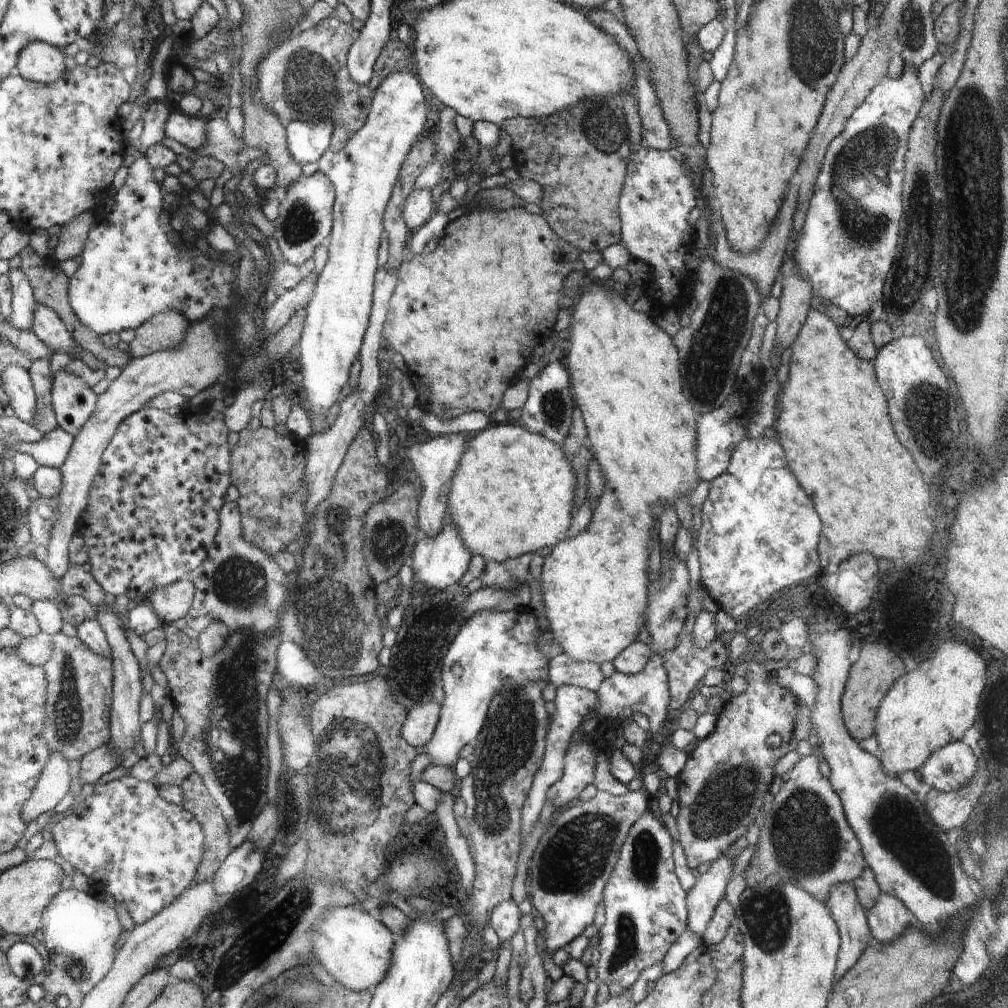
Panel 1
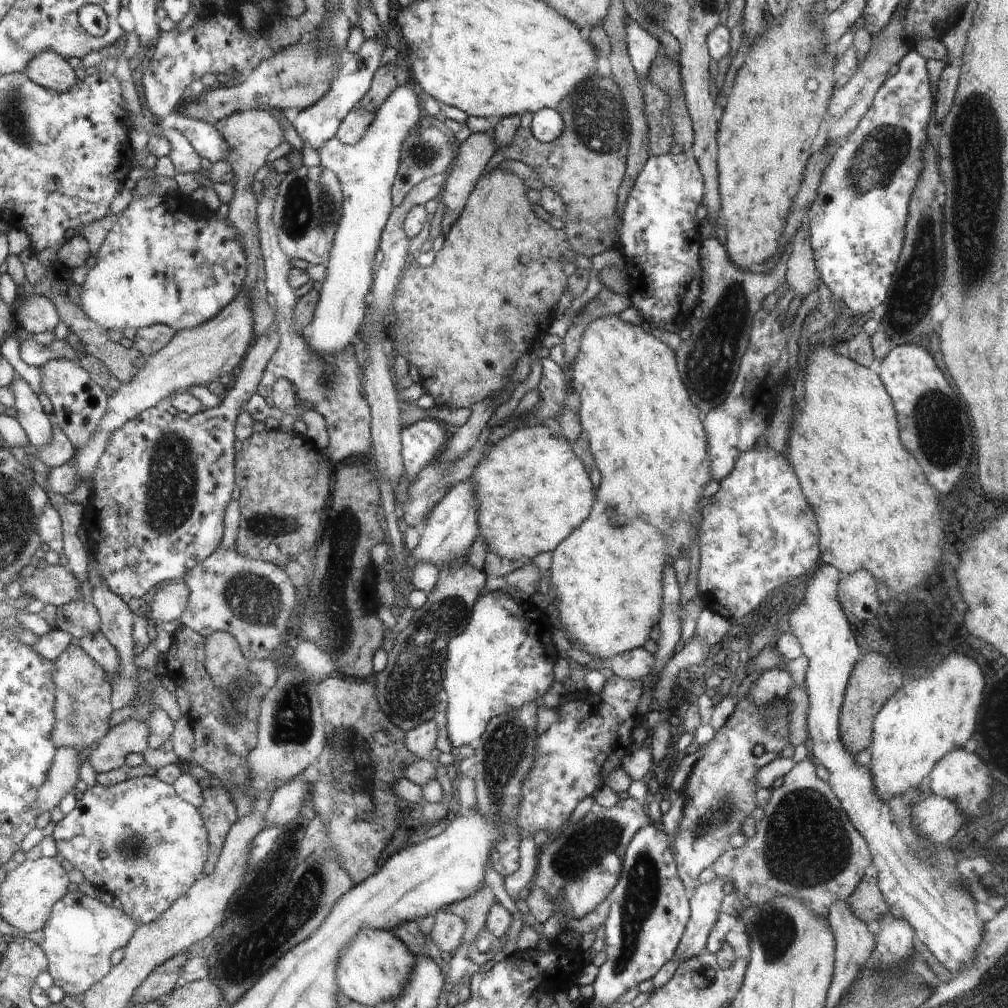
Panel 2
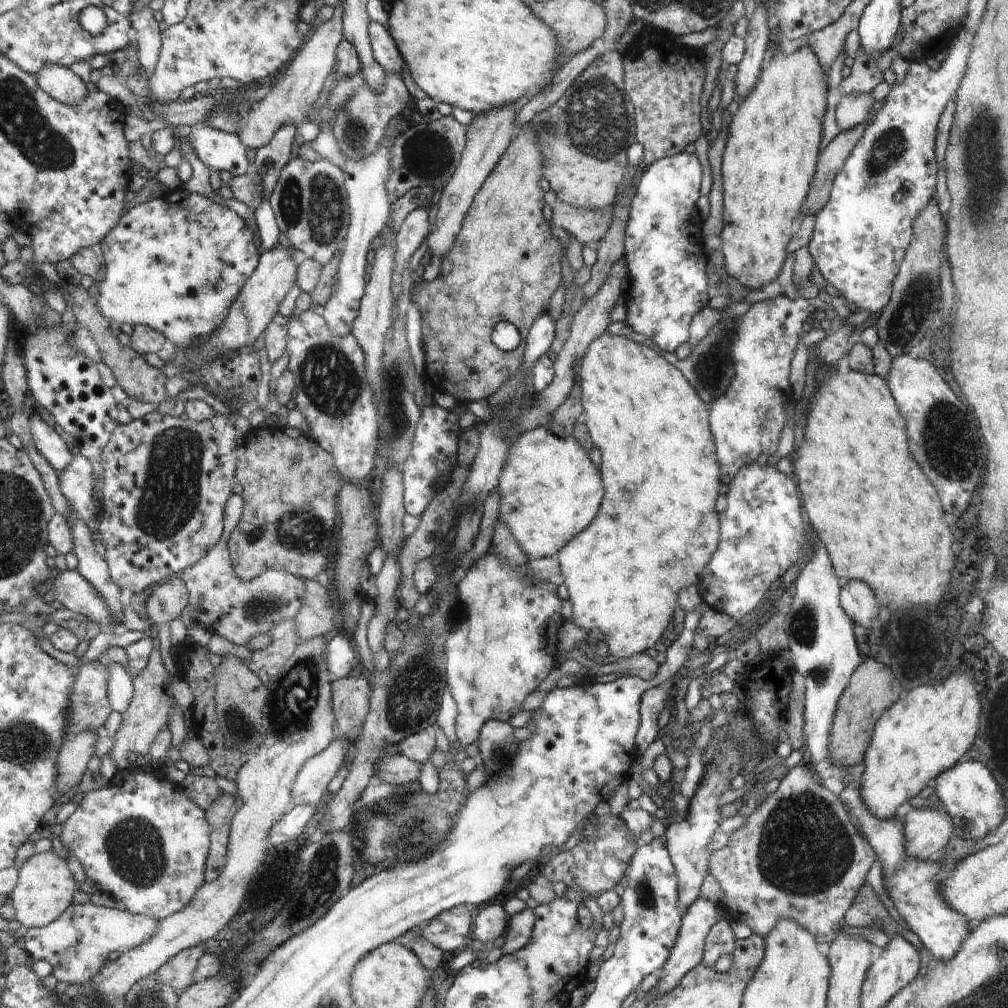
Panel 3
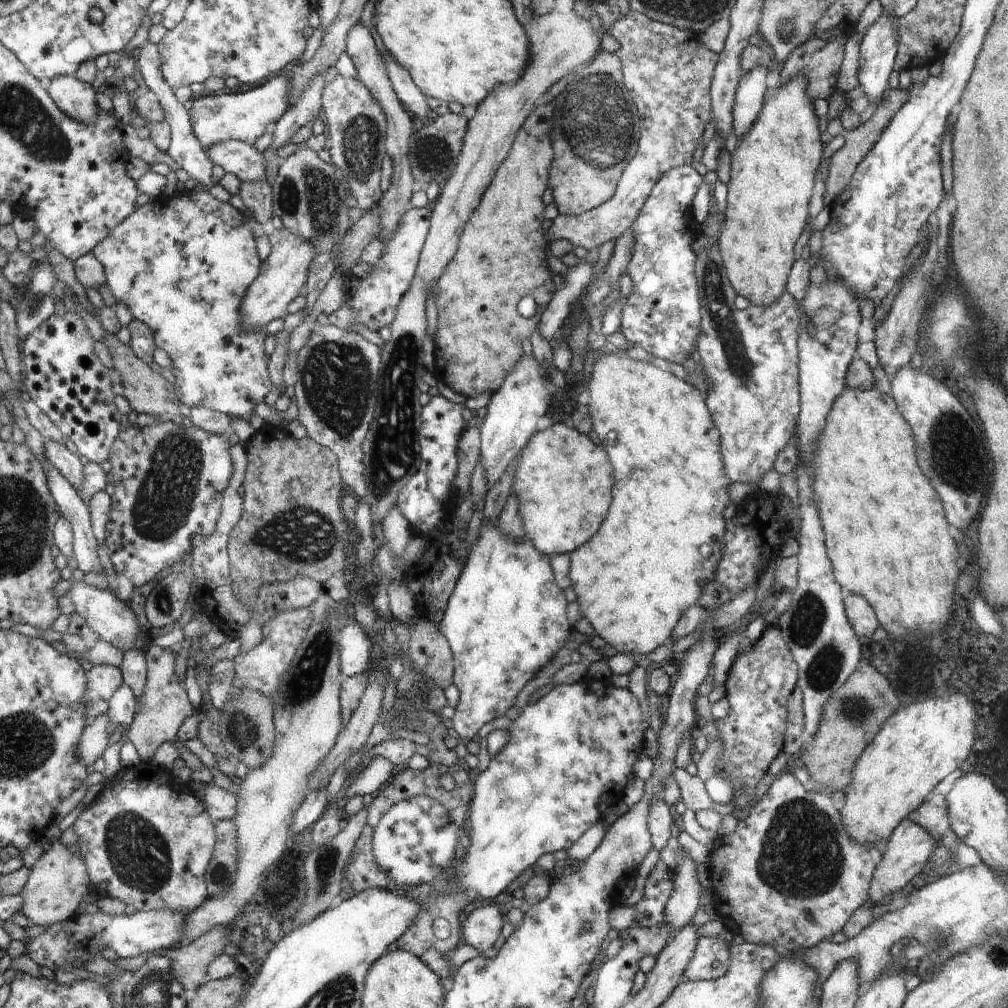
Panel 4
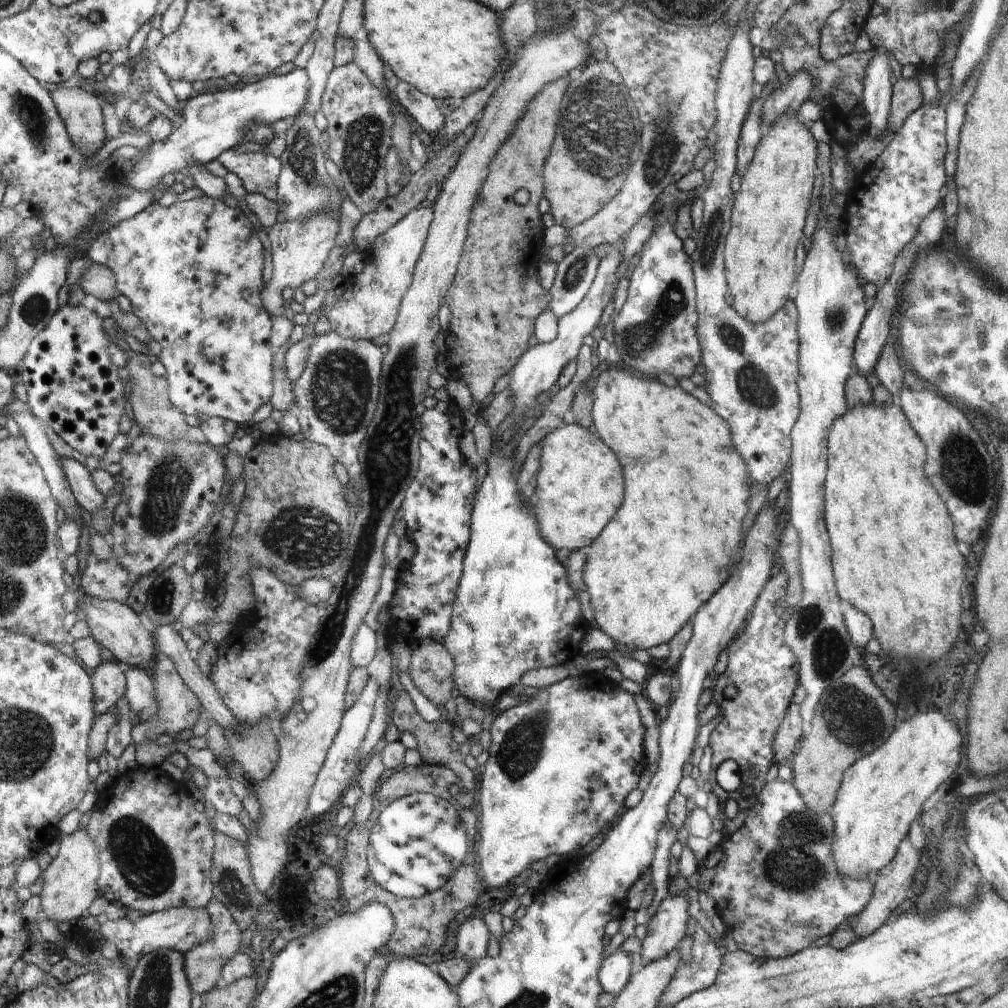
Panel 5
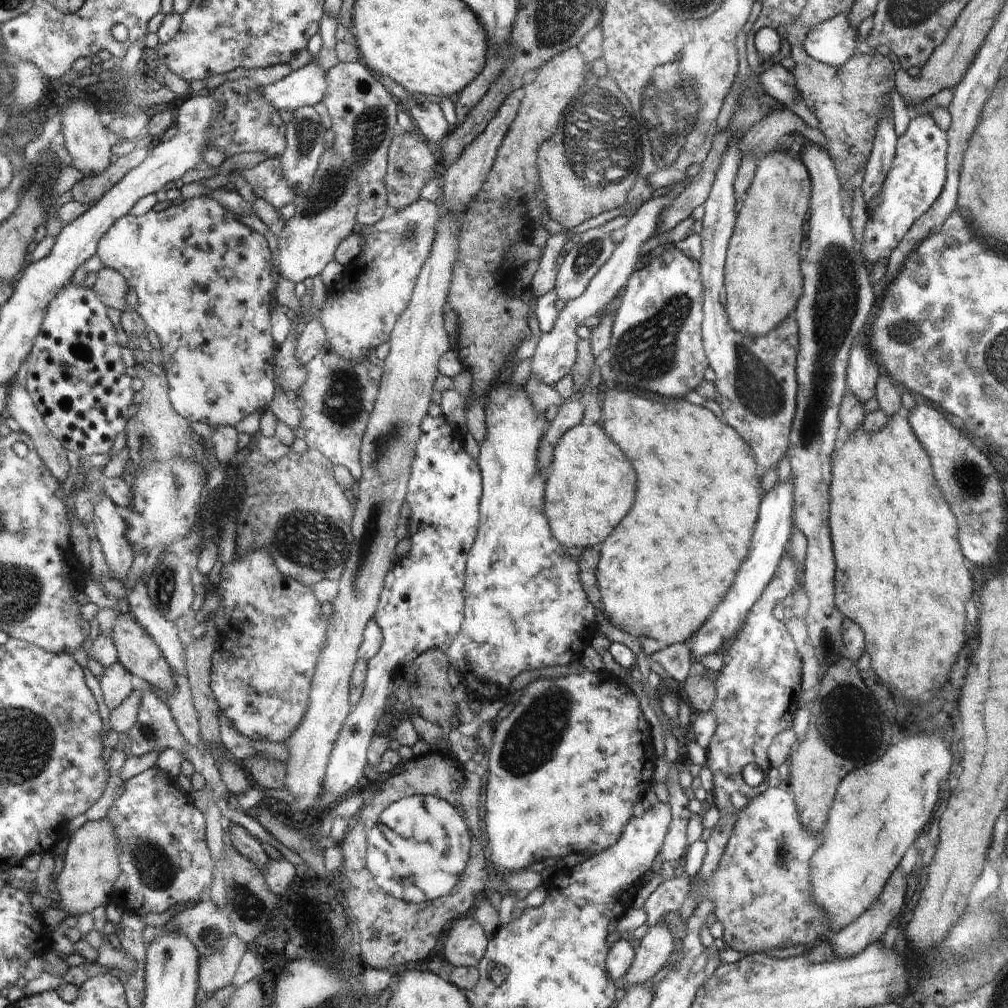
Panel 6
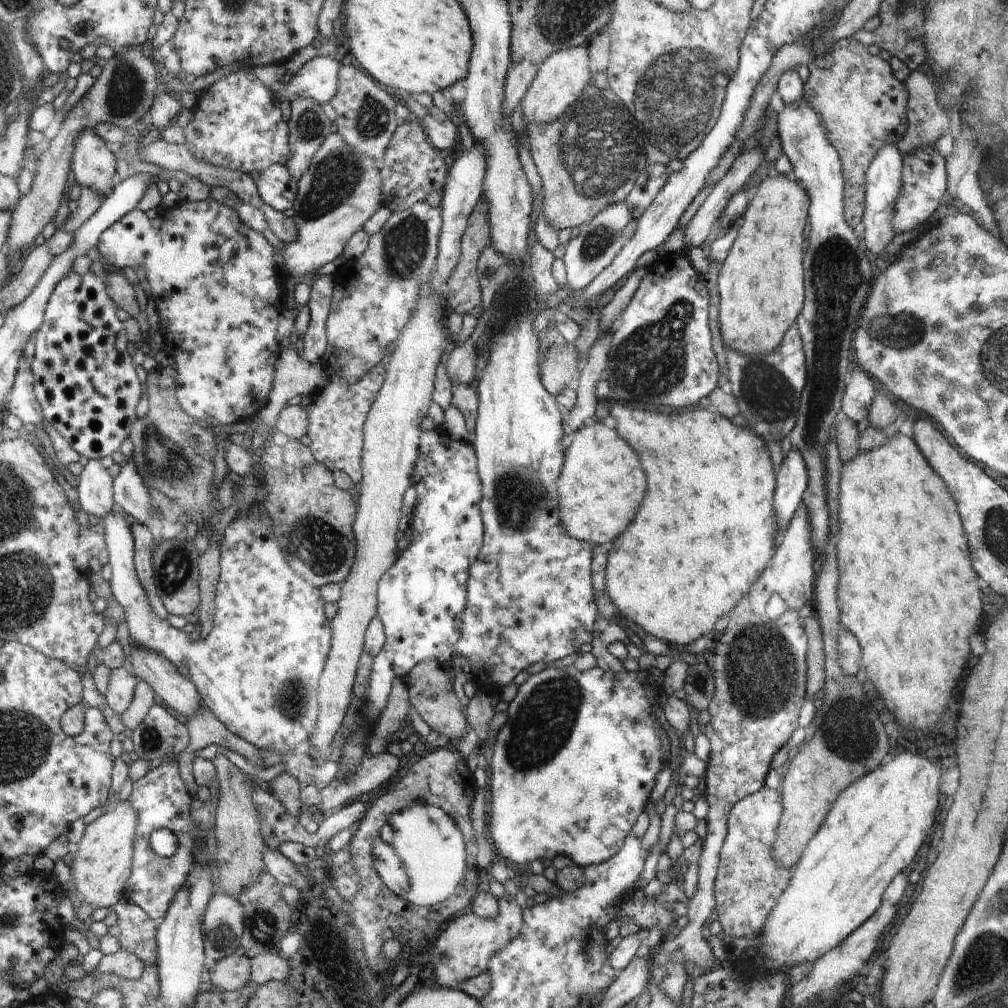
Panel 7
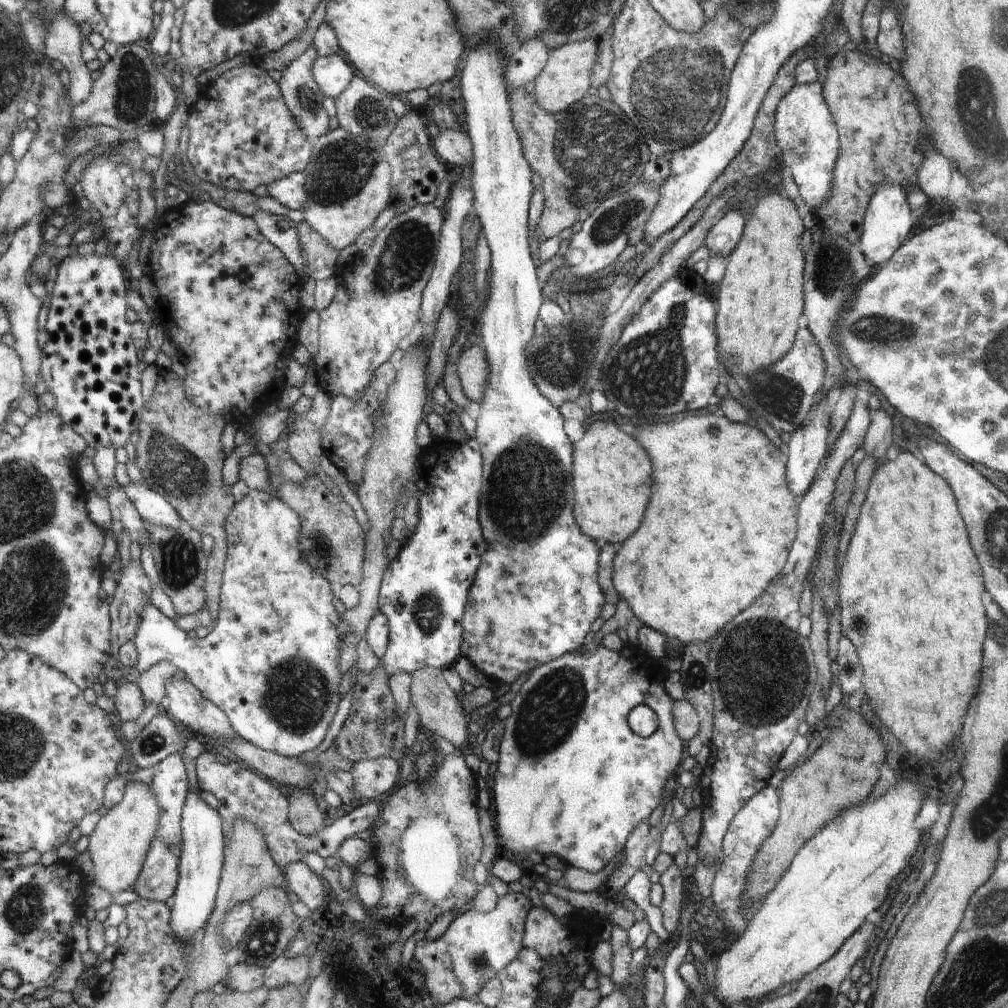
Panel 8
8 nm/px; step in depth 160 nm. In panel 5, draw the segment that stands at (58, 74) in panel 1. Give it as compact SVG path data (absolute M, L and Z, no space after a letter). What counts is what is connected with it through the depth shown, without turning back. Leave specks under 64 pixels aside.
M58 86L52 93L77 148L92 157L106 140L100 100L80 87Z

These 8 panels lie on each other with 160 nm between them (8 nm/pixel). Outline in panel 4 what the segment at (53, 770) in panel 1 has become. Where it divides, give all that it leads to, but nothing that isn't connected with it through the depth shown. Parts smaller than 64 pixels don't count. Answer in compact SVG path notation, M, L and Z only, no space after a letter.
M100 715L90 720L89 727L83 730L83 736L78 744L78 752L80 762L84 762L84 765L92 765L103 755L105 748L109 745L110 737L106 733L108 722L107 715Z

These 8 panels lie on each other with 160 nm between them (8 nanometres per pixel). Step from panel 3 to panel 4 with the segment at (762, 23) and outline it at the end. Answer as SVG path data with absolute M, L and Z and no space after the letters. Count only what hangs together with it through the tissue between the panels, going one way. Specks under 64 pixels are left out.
M762 64L753 68L739 80L733 106L733 128L738 140L751 131L763 107L764 96L770 90L766 87L766 67L766 64Z

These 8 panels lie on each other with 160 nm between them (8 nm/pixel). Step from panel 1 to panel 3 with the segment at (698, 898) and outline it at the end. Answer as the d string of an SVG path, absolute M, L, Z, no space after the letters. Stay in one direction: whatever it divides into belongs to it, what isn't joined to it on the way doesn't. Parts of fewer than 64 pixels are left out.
M700 896L699 901L694 902L688 908L688 912L682 920L682 928L679 930L678 940L667 958L666 964L660 969L660 974L657 975L658 982L655 986L656 997L664 996L674 990L680 984L684 976L688 974L695 966L698 966L703 960L703 953L706 952L707 934L715 925L718 913L720 913L719 905L706 900Z

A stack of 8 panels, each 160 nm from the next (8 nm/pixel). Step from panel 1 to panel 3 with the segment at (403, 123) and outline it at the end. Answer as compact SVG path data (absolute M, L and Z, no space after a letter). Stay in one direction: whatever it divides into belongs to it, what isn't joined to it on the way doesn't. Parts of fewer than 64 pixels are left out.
M390 122L386 128L386 133L384 133L383 142L380 142L380 146L371 155L365 156L360 161L348 159L340 150L333 137L332 123L322 125L318 136L313 141L310 141L310 146L322 158L328 159L331 163L344 170L344 174L347 174L346 189L347 201L350 203L351 225L348 227L344 246L340 250L341 257L337 272L337 282L339 282L340 286L338 291L334 292L325 302L321 312L328 328L341 337L351 332L355 318L358 316L359 302L365 293L366 264L368 264L366 258L368 258L370 242L376 236L381 236L391 218L392 203L388 200L385 182L390 174L389 156L394 138L396 138L395 122Z

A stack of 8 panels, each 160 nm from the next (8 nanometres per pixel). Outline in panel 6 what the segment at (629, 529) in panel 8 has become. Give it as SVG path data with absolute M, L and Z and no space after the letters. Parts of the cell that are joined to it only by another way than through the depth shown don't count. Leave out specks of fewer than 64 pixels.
M578 424L570 428L556 444L553 453L552 474L547 476L546 489L546 516L548 522L552 522L551 532L567 548L592 549L593 546L605 542L612 533L610 528L618 526L620 520L628 514L628 510L634 504L636 496L636 472L626 458L626 454L620 450L610 436L600 425Z

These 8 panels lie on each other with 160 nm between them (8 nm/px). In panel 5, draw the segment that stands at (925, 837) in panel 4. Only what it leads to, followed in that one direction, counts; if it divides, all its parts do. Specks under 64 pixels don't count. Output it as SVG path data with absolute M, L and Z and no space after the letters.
M905 838L902 844L900 844L894 860L890 861L874 879L876 881L875 896L868 901L863 912L857 914L857 916L851 920L853 931L855 932L855 941L870 937L871 934L874 934L886 923L886 920L889 920L892 912L908 898L908 890L910 890L910 886L912 886L914 872L918 870L920 856L922 856L922 852L911 843L909 838Z

